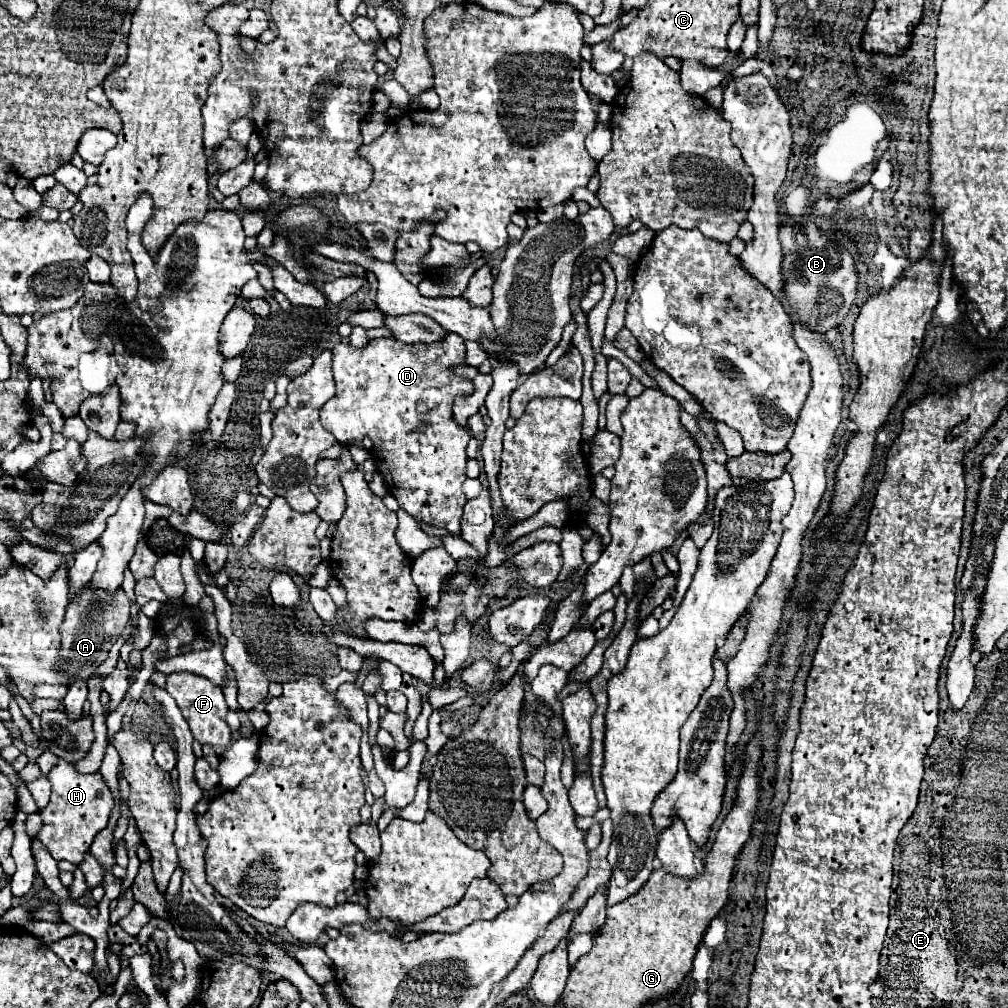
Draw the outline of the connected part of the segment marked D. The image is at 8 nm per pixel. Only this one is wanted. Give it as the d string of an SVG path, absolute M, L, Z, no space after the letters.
M448 333L442 341L430 345L406 345L394 339L376 339L370 341L366 349L356 349L350 343L338 343L332 349L336 397L320 411L322 425L334 433L340 443L360 439L362 435L372 439L372 459L384 475L390 493L406 513L416 521L446 528L454 536L461 535L462 507L466 503L462 483L466 479L466 445L470 435L454 421L452 403L456 397L472 393L472 381L452 377L450 369L464 363L464 353L464 339L456 333Z

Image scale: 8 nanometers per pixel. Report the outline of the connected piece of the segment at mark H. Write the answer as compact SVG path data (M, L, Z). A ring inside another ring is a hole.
M60 759L60 763L48 773L48 781L52 783L52 797L50 803L40 811L42 827L36 833L36 839L48 849L48 853L56 861L66 859L78 865L90 851L96 833L108 825L108 817L114 807L112 793L106 787L100 773L92 775L76 773L74 765L66 763L64 759Z

